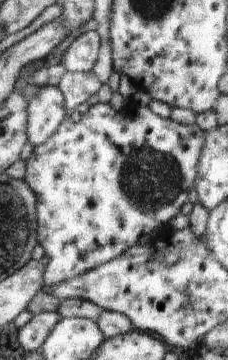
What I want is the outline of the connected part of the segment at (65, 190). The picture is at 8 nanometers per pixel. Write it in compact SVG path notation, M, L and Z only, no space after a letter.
M97 103L90 106L88 112L82 114L78 122L74 122L66 116L60 122L58 130L44 144L34 147L26 162L25 177L23 178L23 181L28 184L36 196L37 244L44 248L44 252L49 258L49 262L44 268L45 286L50 288L52 284L60 284L64 280L88 272L101 264L106 264L106 262L122 256L127 248L134 246L143 233L152 233L155 228L166 227L188 202L188 195L192 192L198 174L197 166L200 152L204 148L204 132L205 129L197 124L180 124L169 118L162 118L147 106L142 107L135 103L120 110L115 110L110 103Z

